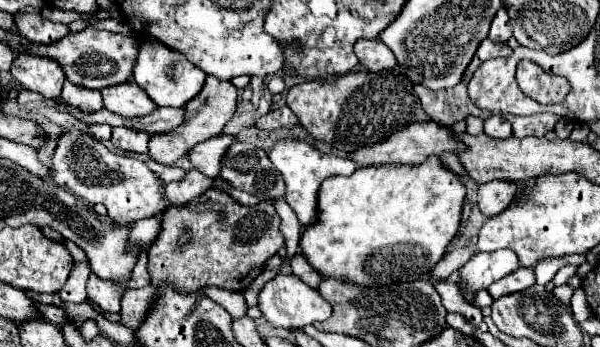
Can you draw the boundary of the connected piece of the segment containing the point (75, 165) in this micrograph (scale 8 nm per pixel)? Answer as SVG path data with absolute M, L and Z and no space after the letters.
M70 128L70 132L58 140L50 168L54 172L52 178L56 184L68 188L80 200L102 202L108 208L108 216L120 226L156 216L170 206L164 192L164 180L144 162L138 158L112 154L102 142L92 138L92 134L82 134L74 128Z

